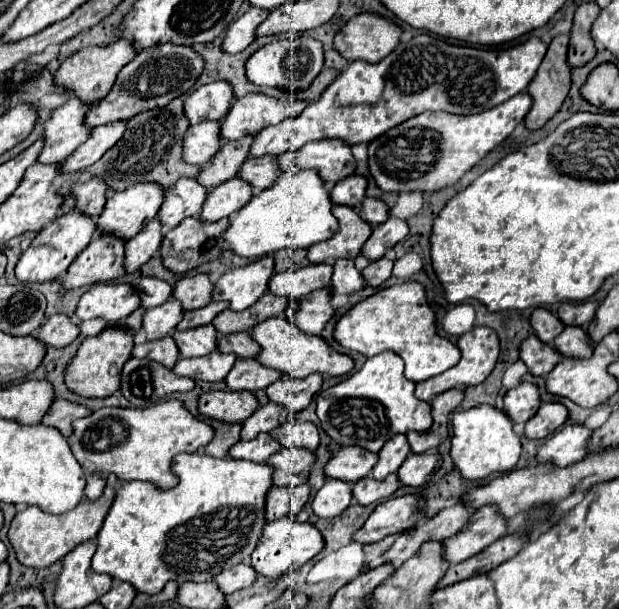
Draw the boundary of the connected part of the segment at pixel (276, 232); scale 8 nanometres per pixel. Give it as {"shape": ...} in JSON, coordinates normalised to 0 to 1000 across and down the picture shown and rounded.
{"shape":[[[506,278],[473,287],[457,284],[444,304],[418,314],[383,353],[363,379],[363,399],[389,422],[425,422],[451,409],[496,409],[541,386],[548,366],[538,353],[538,330],[525,297]]]}

